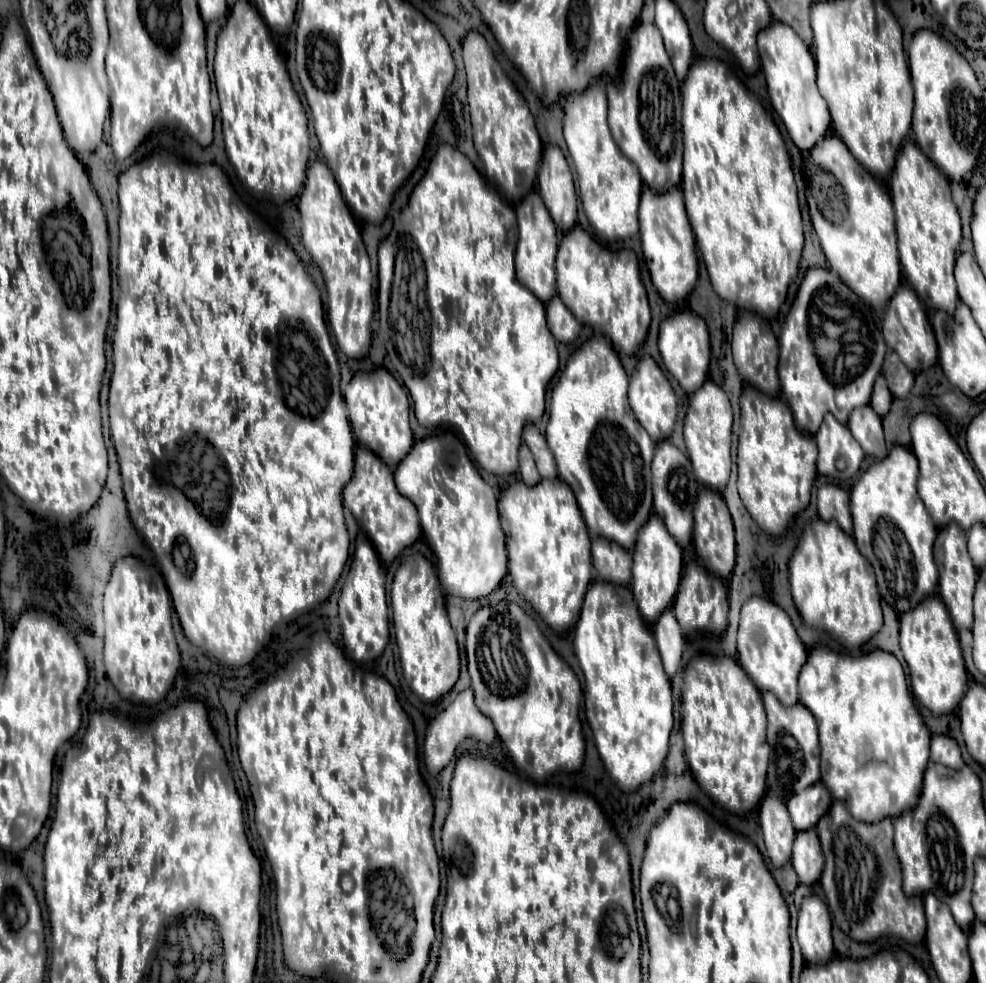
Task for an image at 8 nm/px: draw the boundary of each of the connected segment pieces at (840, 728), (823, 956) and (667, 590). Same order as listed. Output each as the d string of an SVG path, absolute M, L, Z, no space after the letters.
M825 646L813 648L799 676L799 700L813 712L819 724L821 782L837 800L847 804L857 820L877 822L885 816L899 816L905 808L917 804L917 792L921 792L921 780L929 762L931 732L913 704L905 670L891 652L873 650L861 658L851 658Z
M811 894L803 898L797 924L797 940L807 964L823 964L833 958L831 938L831 916L827 904Z
M651 512L649 520L637 534L635 552L633 552L633 596L637 600L639 612L647 622L655 622L657 616L673 602L683 568L681 546L673 540L663 520Z

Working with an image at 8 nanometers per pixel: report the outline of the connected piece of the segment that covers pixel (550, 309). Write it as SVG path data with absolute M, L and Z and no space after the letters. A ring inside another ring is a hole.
M557 294L547 302L547 326L553 336L565 344L573 342L581 330L579 320L569 312L569 308Z

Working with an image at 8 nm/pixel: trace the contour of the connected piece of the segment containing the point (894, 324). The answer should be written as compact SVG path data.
M901 284L895 296L889 300L883 318L883 336L885 342L899 354L903 364L913 372L923 372L937 362L937 340L933 336L933 328L929 324L925 306L909 284Z

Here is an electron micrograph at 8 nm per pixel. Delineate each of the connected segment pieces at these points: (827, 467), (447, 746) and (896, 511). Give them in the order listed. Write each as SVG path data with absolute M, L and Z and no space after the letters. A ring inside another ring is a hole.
M827 414L821 428L815 434L815 442L819 446L817 470L829 478L847 480L857 474L863 462L863 448L857 444L847 424L841 424L833 414ZM843 458L845 468L837 468L837 460Z
M467 688L463 692L457 694L457 698L445 708L441 710L429 724L427 728L427 738L425 738L425 764L427 764L427 770L429 774L437 776L445 766L447 762L453 758L455 754L455 748L459 742L463 742L465 738L477 738L477 740L483 740L487 744L491 744L495 740L495 726L491 722L489 716L485 716L477 706L475 706L475 694L473 694L473 688Z
M895 446L887 458L873 462L851 490L851 514L853 514L853 526L855 526L853 536L855 536L855 542L857 542L859 550L863 552L863 556L875 568L879 590L881 590L881 580L883 580L883 568L873 552L873 526L877 524L879 518L887 518L887 520L895 522L901 528L901 532L905 534L905 538L911 546L911 552L915 556L917 578L915 578L913 602L921 602L925 596L931 596L937 590L937 564L933 560L933 542L937 536L937 526L918 496L918 475L918 460L913 456L913 452L905 446Z

